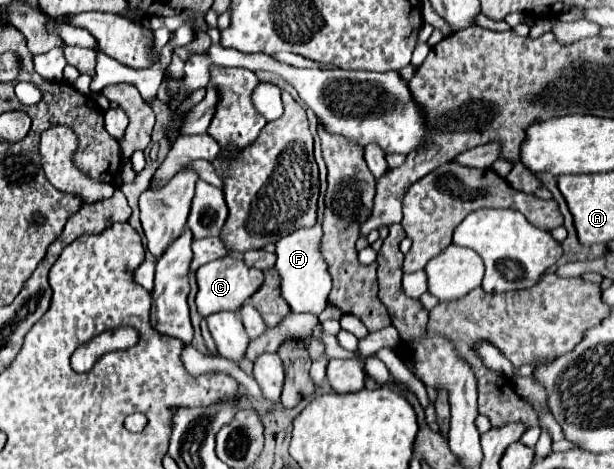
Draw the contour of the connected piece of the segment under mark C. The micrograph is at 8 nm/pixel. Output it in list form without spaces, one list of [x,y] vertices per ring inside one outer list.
[[[233,255],[209,261],[207,265],[197,269],[195,277],[197,277],[197,287],[199,287],[195,303],[197,303],[197,311],[201,313],[201,317],[207,317],[219,311],[239,311],[239,307],[245,301],[249,301],[249,297],[261,287],[265,279],[259,269],[247,267],[241,257],[233,257]]]

